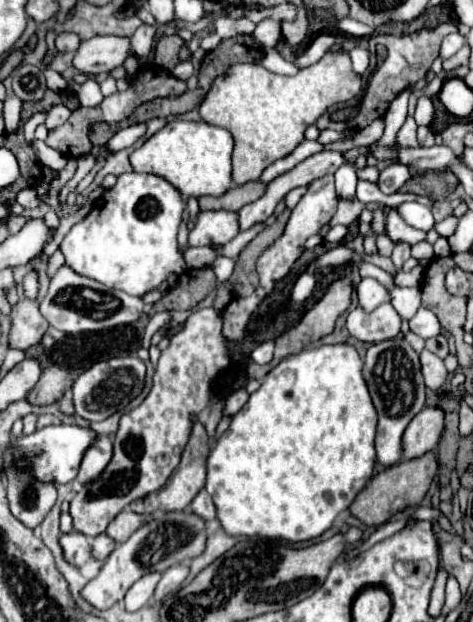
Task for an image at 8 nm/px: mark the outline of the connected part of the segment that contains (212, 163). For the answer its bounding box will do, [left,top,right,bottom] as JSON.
[130,119,232,199]

